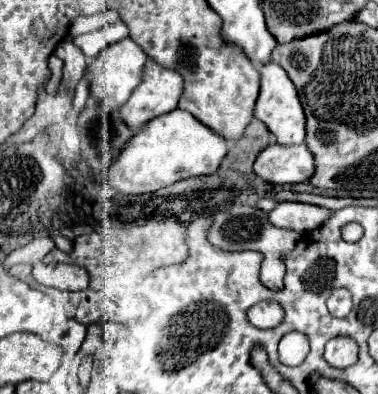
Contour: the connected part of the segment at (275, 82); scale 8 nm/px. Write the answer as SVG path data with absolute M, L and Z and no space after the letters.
M268 61L268 65L260 67L258 71L260 71L260 95L256 99L254 117L260 119L274 133L280 145L304 143L304 111L302 111L294 83L286 75L286 71L274 61Z

